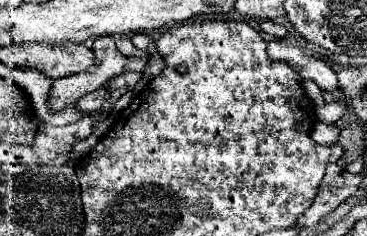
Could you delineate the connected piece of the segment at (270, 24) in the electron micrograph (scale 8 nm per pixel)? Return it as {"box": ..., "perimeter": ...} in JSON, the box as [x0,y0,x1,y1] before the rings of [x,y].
{"box":[260,19,287,39],"perimeter":[[[268,19],[260,21],[260,28],[265,33],[277,39],[282,39],[287,34],[287,30],[284,26]]]}

